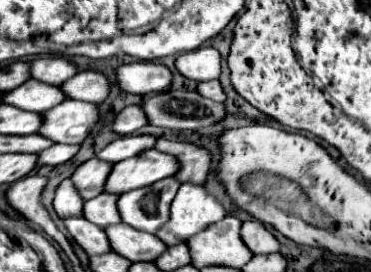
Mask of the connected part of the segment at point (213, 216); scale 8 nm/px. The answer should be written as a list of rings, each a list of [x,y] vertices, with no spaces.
[[[183,183],[171,203],[171,219],[155,235],[171,247],[179,241],[187,241],[223,217],[223,207],[205,191],[205,187]]]

